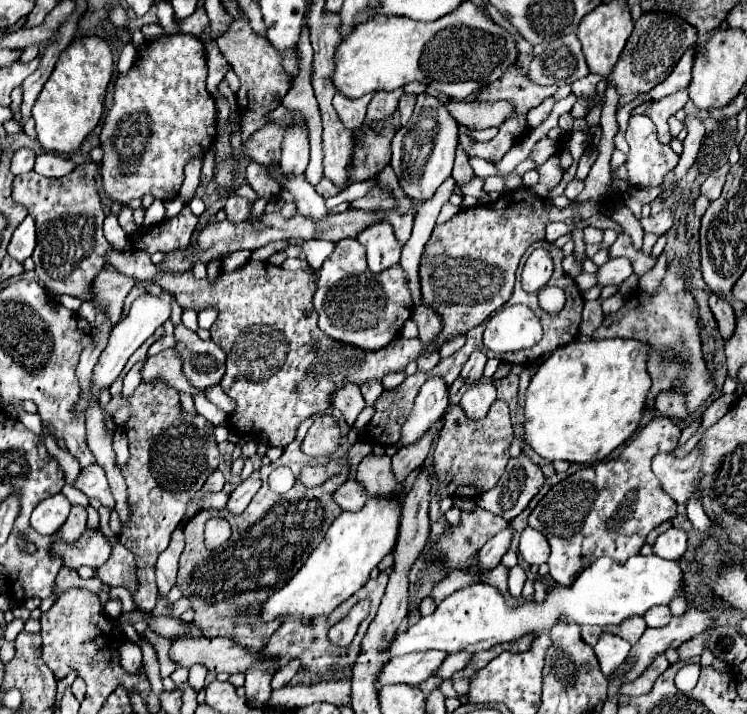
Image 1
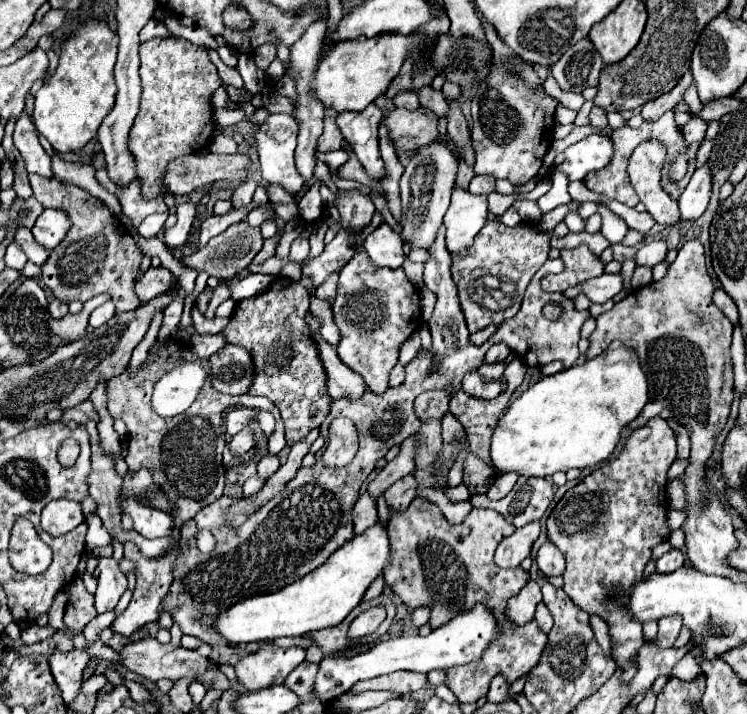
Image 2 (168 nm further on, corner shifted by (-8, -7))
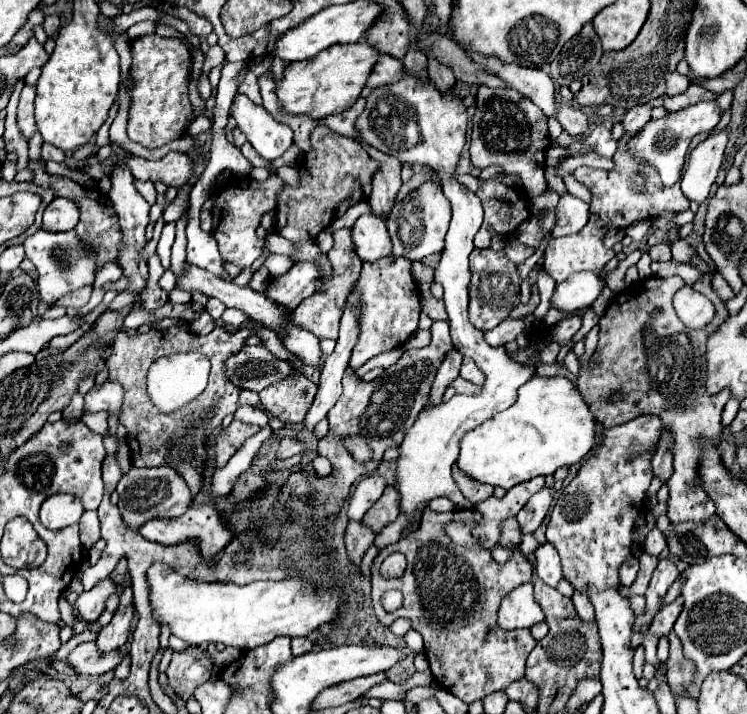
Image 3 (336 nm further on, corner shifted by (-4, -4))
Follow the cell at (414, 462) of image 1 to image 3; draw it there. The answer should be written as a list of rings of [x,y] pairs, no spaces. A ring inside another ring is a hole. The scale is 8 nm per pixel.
[[[386,487],[382,497],[368,509],[362,523],[370,527],[374,533],[380,533],[388,523],[392,523],[398,517],[398,511],[400,511],[398,501],[400,501],[398,491],[394,487]]]

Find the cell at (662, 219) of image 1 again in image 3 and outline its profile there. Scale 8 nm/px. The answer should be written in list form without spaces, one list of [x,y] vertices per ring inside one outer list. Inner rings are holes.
[[[720,129],[692,149],[686,171],[682,175],[682,191],[690,201],[702,203],[708,197],[710,187],[722,165],[726,143],[728,129]]]

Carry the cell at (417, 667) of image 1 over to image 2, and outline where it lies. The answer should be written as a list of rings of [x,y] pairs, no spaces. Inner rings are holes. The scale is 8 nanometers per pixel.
[[[392,672],[388,676],[376,676],[372,680],[362,680],[360,684],[354,684],[354,692],[364,690],[388,690],[388,692],[400,692],[400,696],[412,694],[428,684],[426,674],[416,672]]]

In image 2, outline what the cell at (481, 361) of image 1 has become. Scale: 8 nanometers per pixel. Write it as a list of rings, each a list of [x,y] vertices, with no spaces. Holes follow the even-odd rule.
[[[494,344],[494,346],[490,346],[490,350],[486,352],[486,356],[484,356],[484,364],[494,364],[494,362],[502,362],[506,356],[510,354],[510,348],[506,346],[506,344]]]

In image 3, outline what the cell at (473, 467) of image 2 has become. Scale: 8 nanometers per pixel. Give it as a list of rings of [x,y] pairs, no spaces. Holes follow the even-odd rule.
[[[454,465],[454,481],[456,481],[456,485],[460,487],[462,495],[464,495],[466,499],[470,499],[474,505],[480,503],[480,501],[484,501],[486,497],[490,497],[490,495],[494,493],[494,487],[492,487],[492,485],[482,485],[482,483],[478,483],[478,481],[472,481],[472,479],[466,477],[456,465]]]

